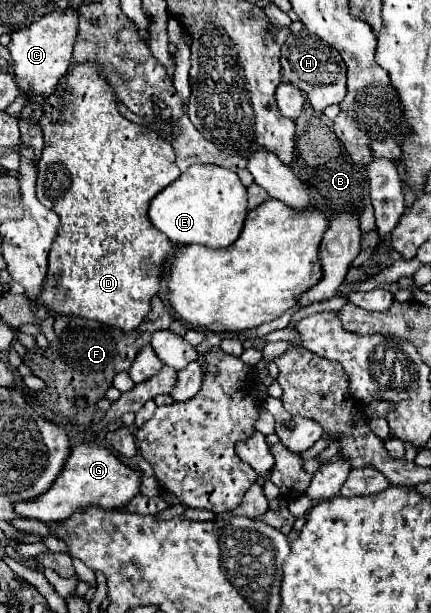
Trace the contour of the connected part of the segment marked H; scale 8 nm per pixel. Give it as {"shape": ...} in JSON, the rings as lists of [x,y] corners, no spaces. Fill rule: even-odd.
{"shape":[[[306,28],[290,34],[290,38],[282,46],[282,74],[290,84],[298,86],[304,92],[308,102],[316,112],[322,112],[326,106],[340,104],[346,96],[346,64],[336,48],[320,40],[316,34],[310,34]]]}

